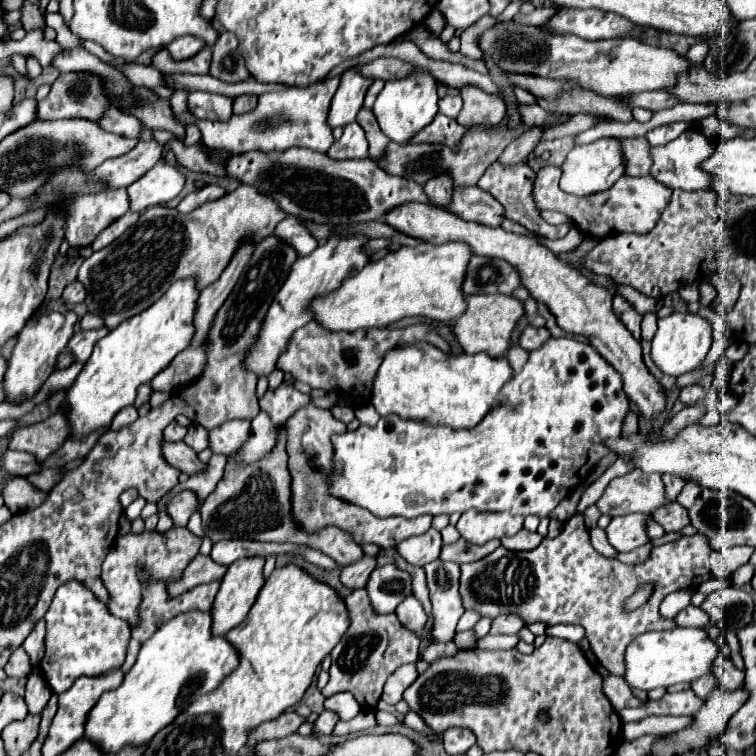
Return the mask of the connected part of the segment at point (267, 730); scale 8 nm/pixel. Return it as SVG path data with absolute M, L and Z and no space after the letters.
M292 712L292 714L280 714L278 718L256 726L256 728L248 734L246 746L252 748L256 742L260 742L260 740L264 740L264 738L280 738L280 736L294 734L294 732L298 730L298 726L304 724L304 722L306 722L306 718L298 716L296 712Z

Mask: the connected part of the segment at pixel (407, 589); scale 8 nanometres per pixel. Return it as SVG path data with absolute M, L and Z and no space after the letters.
M396 564L378 566L370 574L366 590L376 612L388 614L394 612L396 606L412 594L412 576Z

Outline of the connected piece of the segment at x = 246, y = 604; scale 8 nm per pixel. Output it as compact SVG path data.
M244 558L244 560L236 560L234 564L228 566L226 574L224 574L224 580L222 580L222 586L216 594L216 600L214 600L214 606L212 606L212 618L214 618L214 624L212 624L212 632L214 634L228 634L234 626L238 626L248 610L252 608L252 604L256 602L256 596L260 592L260 588L264 586L264 574L262 574L262 566L264 566L264 558Z

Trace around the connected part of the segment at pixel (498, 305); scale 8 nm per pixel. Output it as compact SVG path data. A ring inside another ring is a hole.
M504 294L468 295L466 302L468 302L466 312L452 324L452 334L456 336L456 342L464 354L486 352L492 358L504 356L510 346L510 334L512 334L516 322L520 320L520 316L524 316L522 302L512 296L504 296Z

